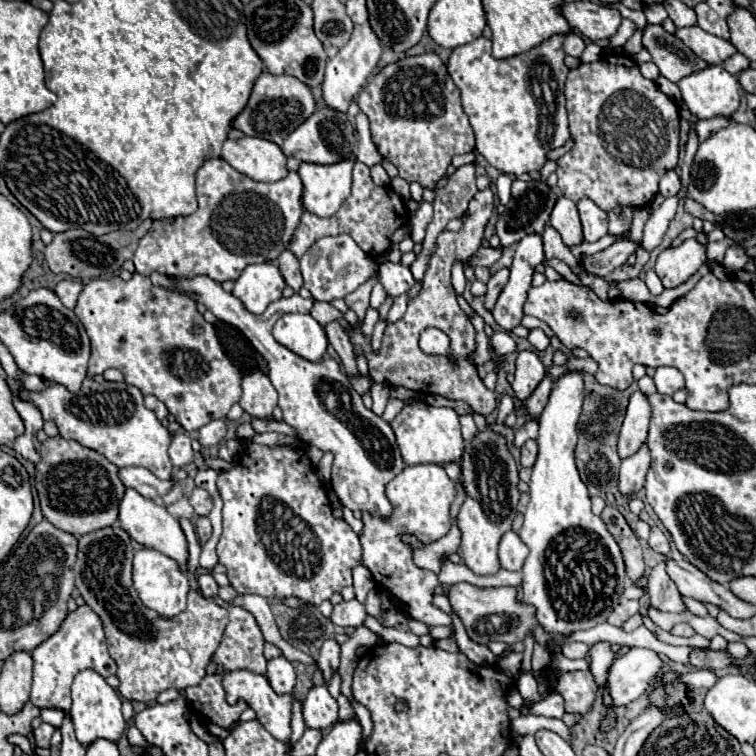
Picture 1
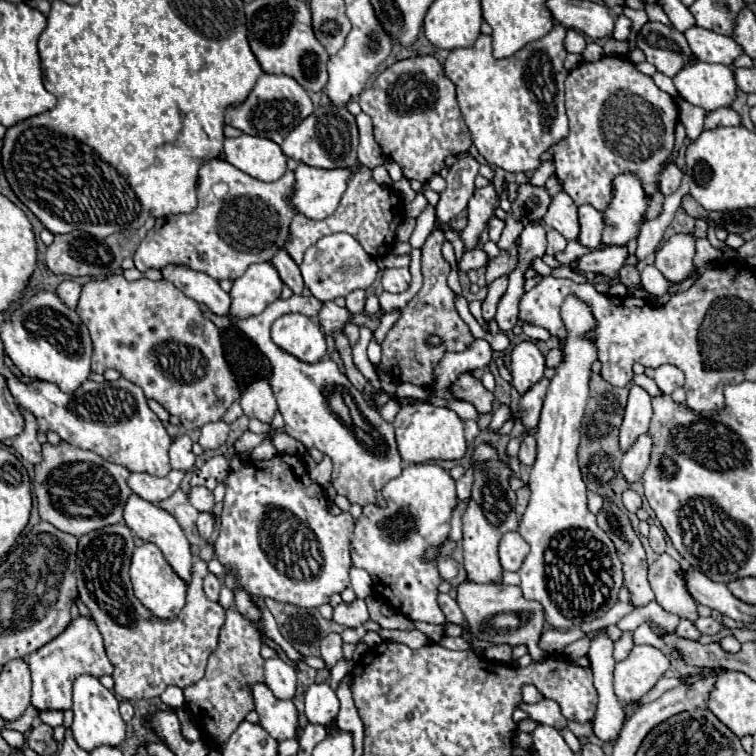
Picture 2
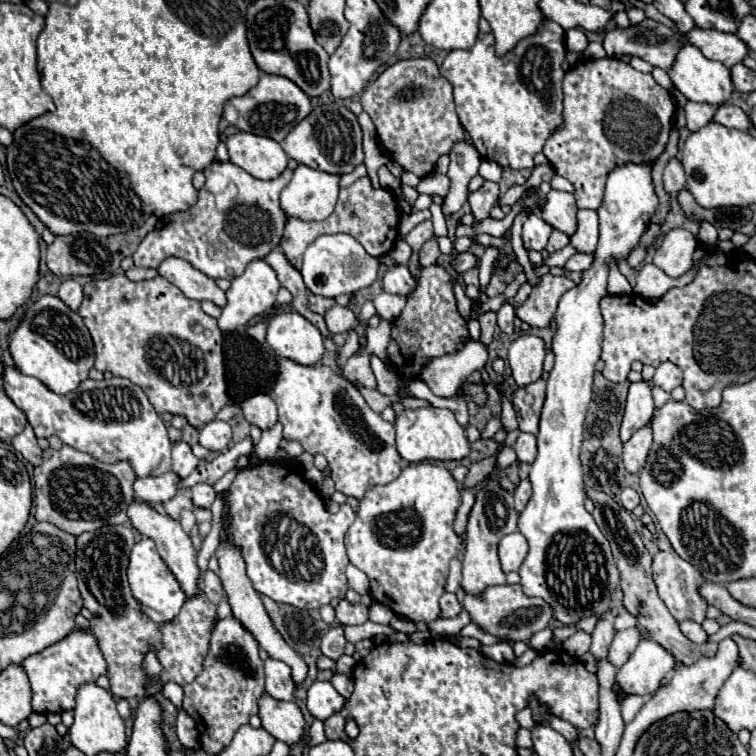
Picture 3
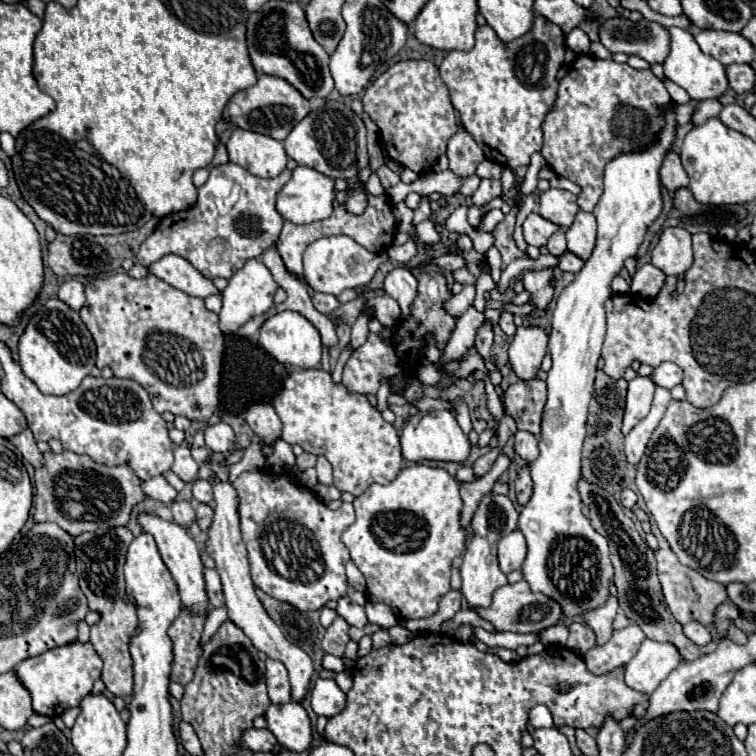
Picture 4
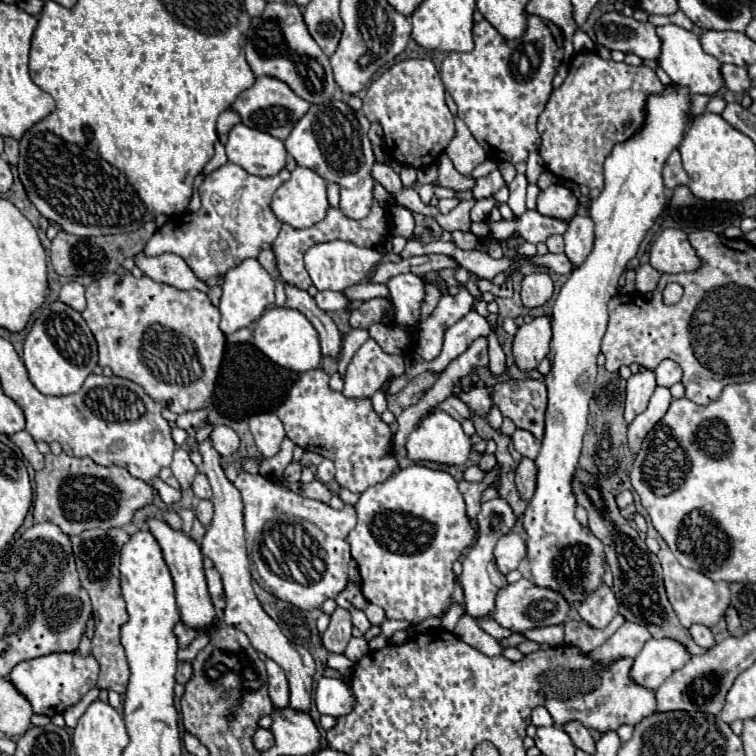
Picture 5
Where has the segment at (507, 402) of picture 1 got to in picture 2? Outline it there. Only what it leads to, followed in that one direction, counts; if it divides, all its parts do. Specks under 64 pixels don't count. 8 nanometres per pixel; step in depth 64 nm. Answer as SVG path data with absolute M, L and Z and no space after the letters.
M500 404L500 408L494 412L494 416L492 416L492 422L490 422L490 428L492 430L498 430L508 418L510 418L510 414L512 414L512 410L510 410L510 406L508 404Z

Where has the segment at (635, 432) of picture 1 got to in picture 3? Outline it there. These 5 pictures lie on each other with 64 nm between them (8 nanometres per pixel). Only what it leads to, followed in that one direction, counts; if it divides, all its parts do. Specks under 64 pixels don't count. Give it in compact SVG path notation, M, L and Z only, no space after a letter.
M636 382L630 384L628 390L628 402L626 402L626 412L620 428L620 440L626 442L630 436L642 428L642 424L648 424L654 414L654 400L650 394L650 386L646 382Z

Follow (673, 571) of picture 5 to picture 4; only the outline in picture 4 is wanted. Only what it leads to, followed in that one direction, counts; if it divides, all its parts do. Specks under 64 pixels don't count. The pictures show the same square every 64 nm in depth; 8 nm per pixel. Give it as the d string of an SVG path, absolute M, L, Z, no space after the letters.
M656 550L656 562L658 562L658 578L664 594L664 602L668 604L672 616L680 622L686 624L690 620L696 620L700 624L710 624L714 620L714 610L722 602L728 600L726 588L718 582L706 580L700 572L692 570L690 566L680 564L680 560L674 556L672 550Z

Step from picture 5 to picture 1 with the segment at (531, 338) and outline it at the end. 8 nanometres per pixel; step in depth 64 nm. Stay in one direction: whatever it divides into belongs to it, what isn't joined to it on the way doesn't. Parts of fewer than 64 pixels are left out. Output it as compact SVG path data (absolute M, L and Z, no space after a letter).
M518 352L516 358L516 378L512 382L512 390L514 396L518 400L528 400L534 392L534 388L542 382L542 378L546 376L546 368L542 366L542 362L538 360L538 356L534 352Z

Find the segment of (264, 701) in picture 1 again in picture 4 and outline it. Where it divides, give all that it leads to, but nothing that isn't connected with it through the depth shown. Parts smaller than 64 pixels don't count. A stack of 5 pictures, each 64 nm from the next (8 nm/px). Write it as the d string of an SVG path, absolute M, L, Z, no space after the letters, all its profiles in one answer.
M298 702L270 704L264 712L268 730L276 736L284 750L302 752L312 742L312 724L306 710Z

